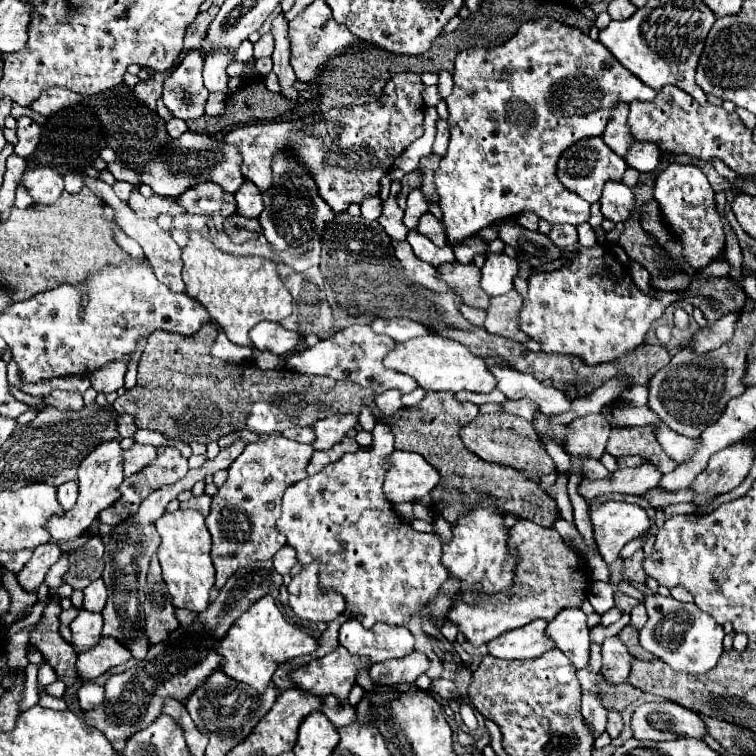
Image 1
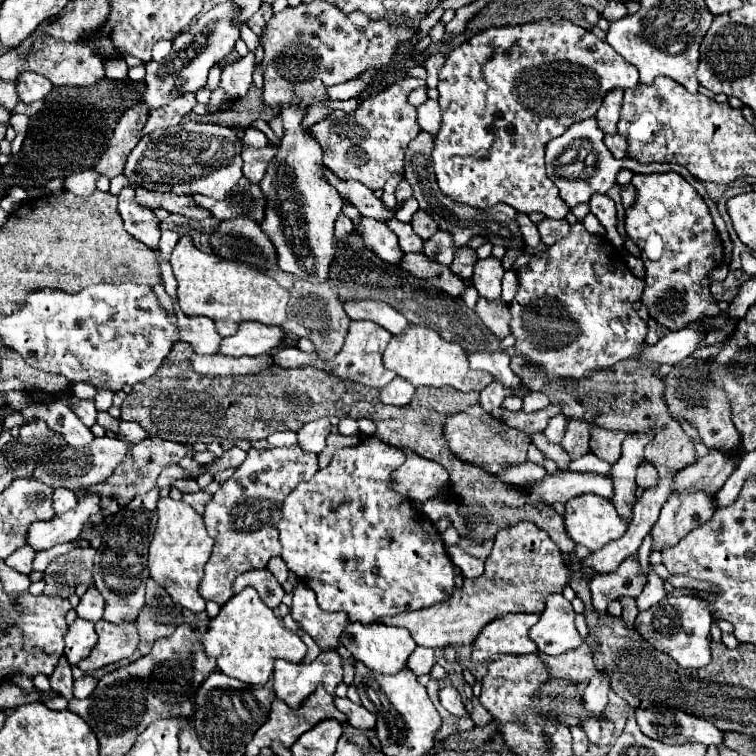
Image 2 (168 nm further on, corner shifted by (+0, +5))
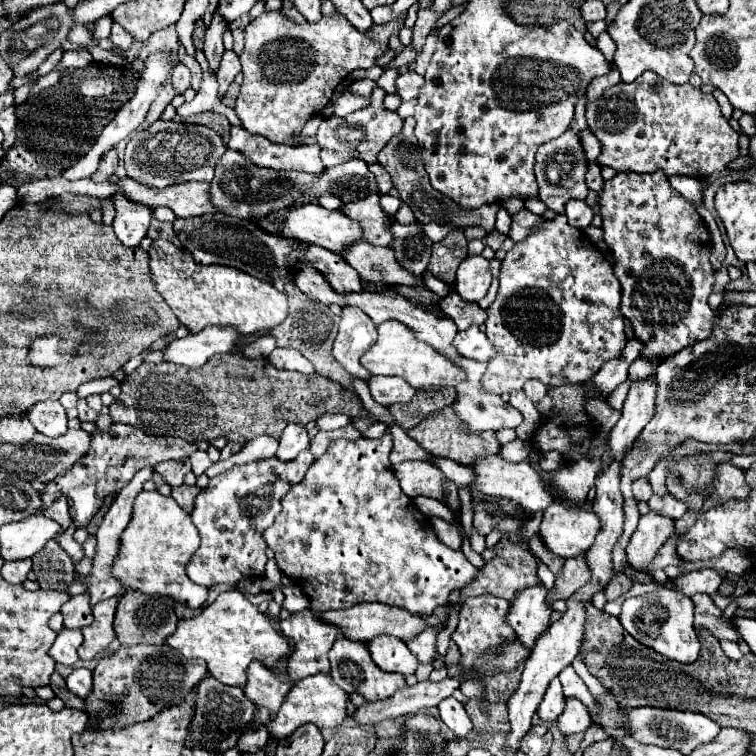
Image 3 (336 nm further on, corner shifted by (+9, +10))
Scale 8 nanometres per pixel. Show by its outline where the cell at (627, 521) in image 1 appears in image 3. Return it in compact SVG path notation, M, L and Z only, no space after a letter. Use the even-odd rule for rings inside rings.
M554 500L542 516L540 538L544 546L560 558L582 556L600 532L598 516L588 508L572 508L564 500Z

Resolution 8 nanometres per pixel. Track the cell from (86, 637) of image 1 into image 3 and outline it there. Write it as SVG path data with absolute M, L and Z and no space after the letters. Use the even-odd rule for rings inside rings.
M64 628L64 630L58 634L58 638L56 638L56 642L52 644L52 648L50 648L52 658L54 658L58 664L74 666L74 664L80 660L78 654L76 654L76 650L78 650L78 646L82 644L82 640L84 640L82 632L72 632L72 630Z

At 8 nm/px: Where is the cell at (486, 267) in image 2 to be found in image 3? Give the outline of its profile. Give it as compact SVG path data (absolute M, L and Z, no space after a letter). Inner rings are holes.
M470 256L458 266L454 290L464 296L466 302L480 302L486 296L490 282L490 262L484 256Z

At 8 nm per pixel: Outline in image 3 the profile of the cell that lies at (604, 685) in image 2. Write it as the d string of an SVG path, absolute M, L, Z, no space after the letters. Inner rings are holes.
M568 698L564 712L558 716L560 732L564 736L572 736L572 734L584 732L590 724L592 722L590 722L590 716L588 716L588 708L580 700Z

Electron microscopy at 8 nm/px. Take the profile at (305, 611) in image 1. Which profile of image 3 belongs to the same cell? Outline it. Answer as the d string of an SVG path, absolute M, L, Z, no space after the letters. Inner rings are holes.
M306 608L300 616L290 616L288 620L282 620L280 630L286 638L290 638L294 642L294 650L288 656L288 676L292 682L298 682L298 680L318 674L318 672L330 672L328 650L332 648L332 644L338 636L338 630L334 626L320 622L320 618L316 618L316 614L310 608Z

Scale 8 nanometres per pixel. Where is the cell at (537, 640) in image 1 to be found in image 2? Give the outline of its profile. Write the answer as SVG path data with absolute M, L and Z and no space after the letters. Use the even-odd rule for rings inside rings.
M517 613L491 621L473 643L473 659L487 661L505 653L537 653L537 645L529 639L529 629L537 623L537 619L537 615Z

